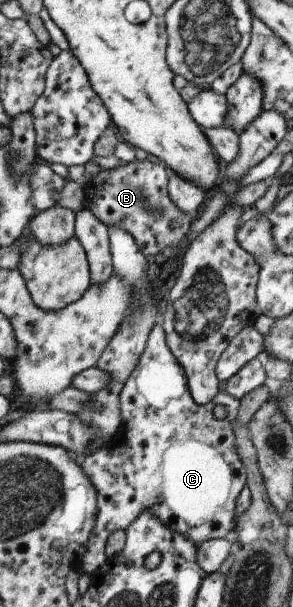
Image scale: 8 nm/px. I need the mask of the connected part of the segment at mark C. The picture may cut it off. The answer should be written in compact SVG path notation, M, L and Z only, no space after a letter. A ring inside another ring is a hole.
M160 321L156 322L154 328L150 331L148 340L141 354L140 358L140 382L138 382L140 400L120 400L120 410L122 424L118 432L114 434L114 438L109 440L109 442L104 446L104 448L98 449L96 452L89 454L80 463L84 474L89 476L92 486L97 492L97 513L94 530L92 530L89 538L85 542L86 552L84 552L81 560L81 571L83 573L88 573L93 575L96 570L98 570L107 559L105 554L106 542L110 538L110 534L114 534L116 530L126 530L144 510L148 510L150 514L155 514L156 518L160 519L160 522L164 523L164 526L168 526L170 530L176 531L176 534L183 534L184 538L191 539L197 545L200 545L204 541L212 539L226 539L233 538L234 526L236 525L236 506L237 498L240 492L247 487L247 472L240 456L237 452L235 444L235 434L232 430L232 423L237 420L237 412L239 408L239 400L236 400L233 396L228 394L224 387L222 387L222 392L220 390L217 395L210 400L210 402L200 405L194 402L191 394L189 393L189 388L187 384L187 378L185 376L185 370L183 366L176 360L176 357L172 354L172 351L168 348L166 344L166 337L164 330L162 330L162 325ZM216 406L222 406L224 408L224 418L216 418L214 416L214 410Z

